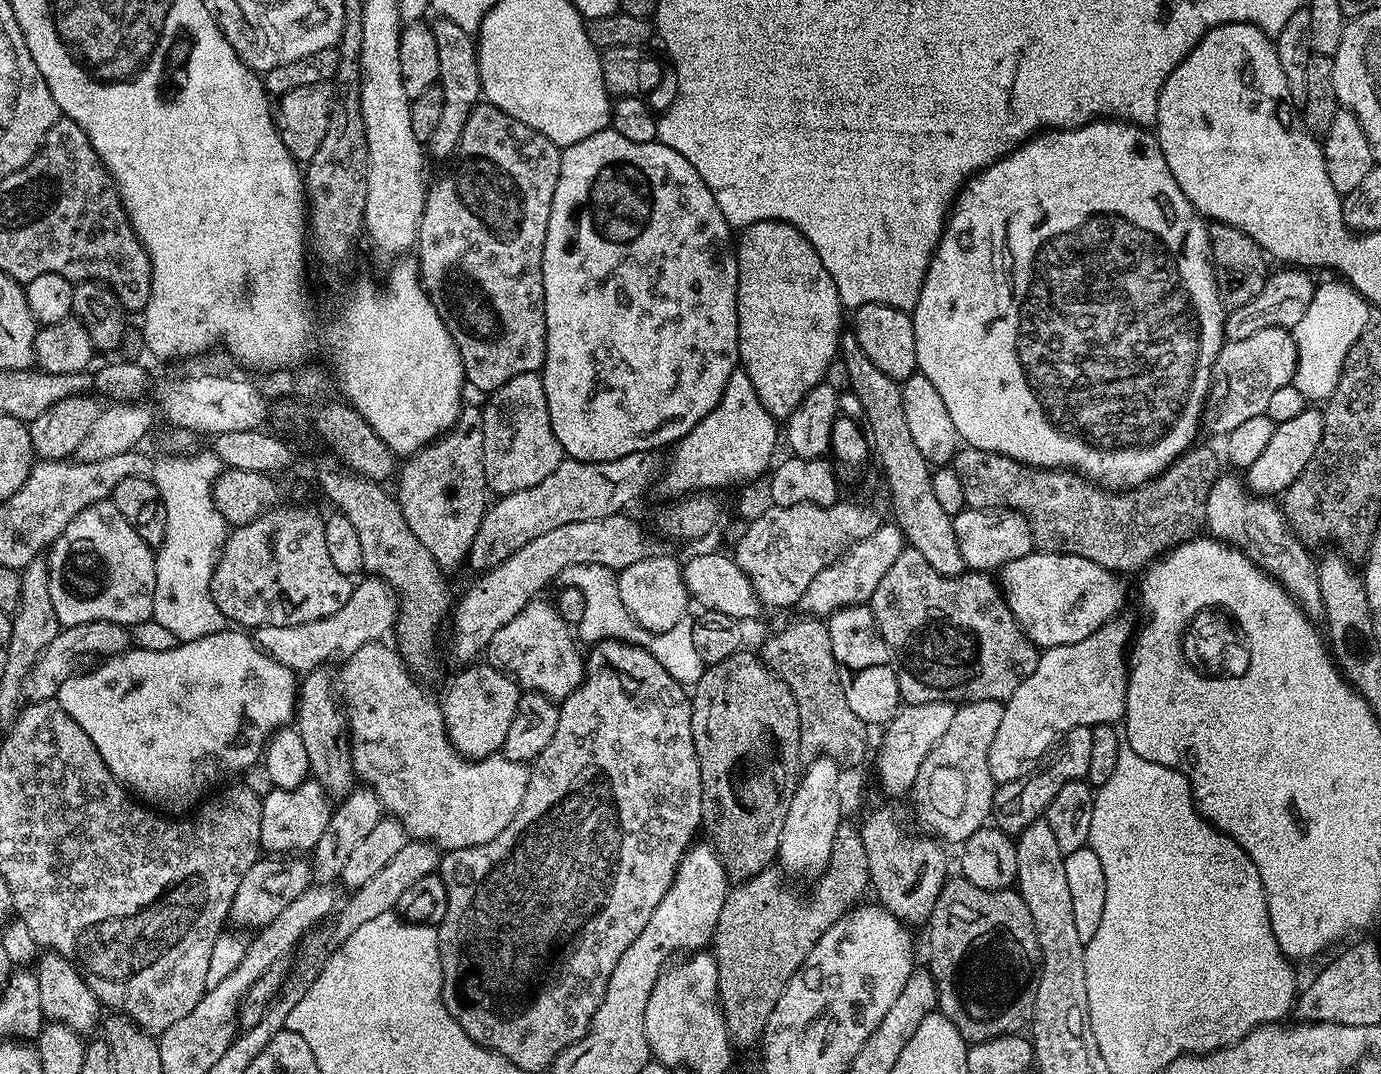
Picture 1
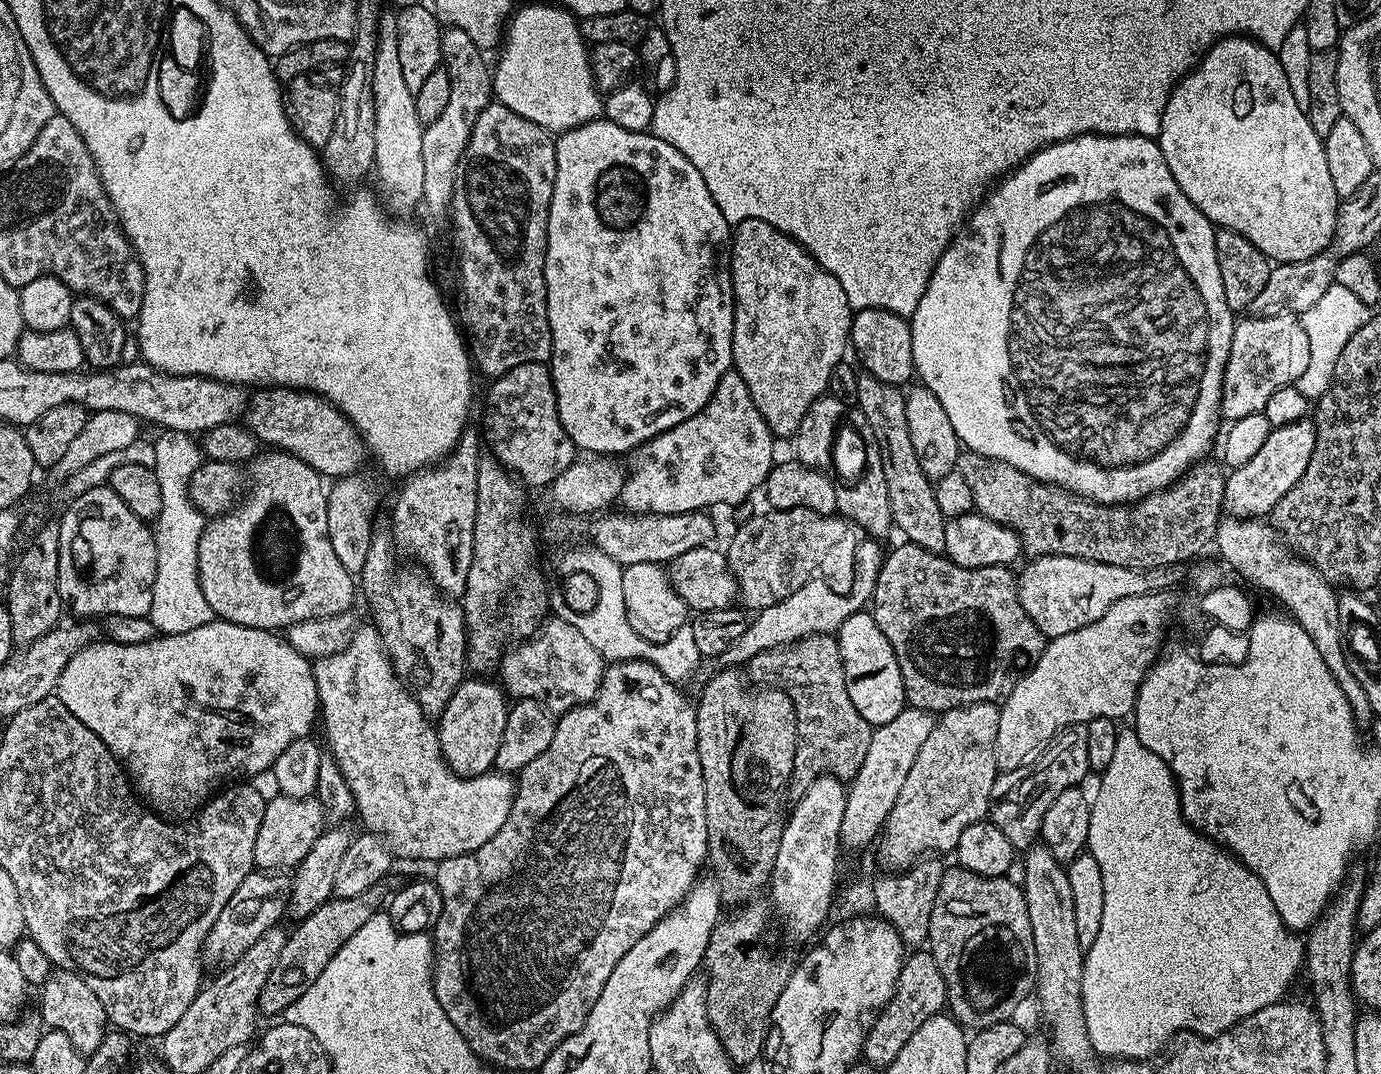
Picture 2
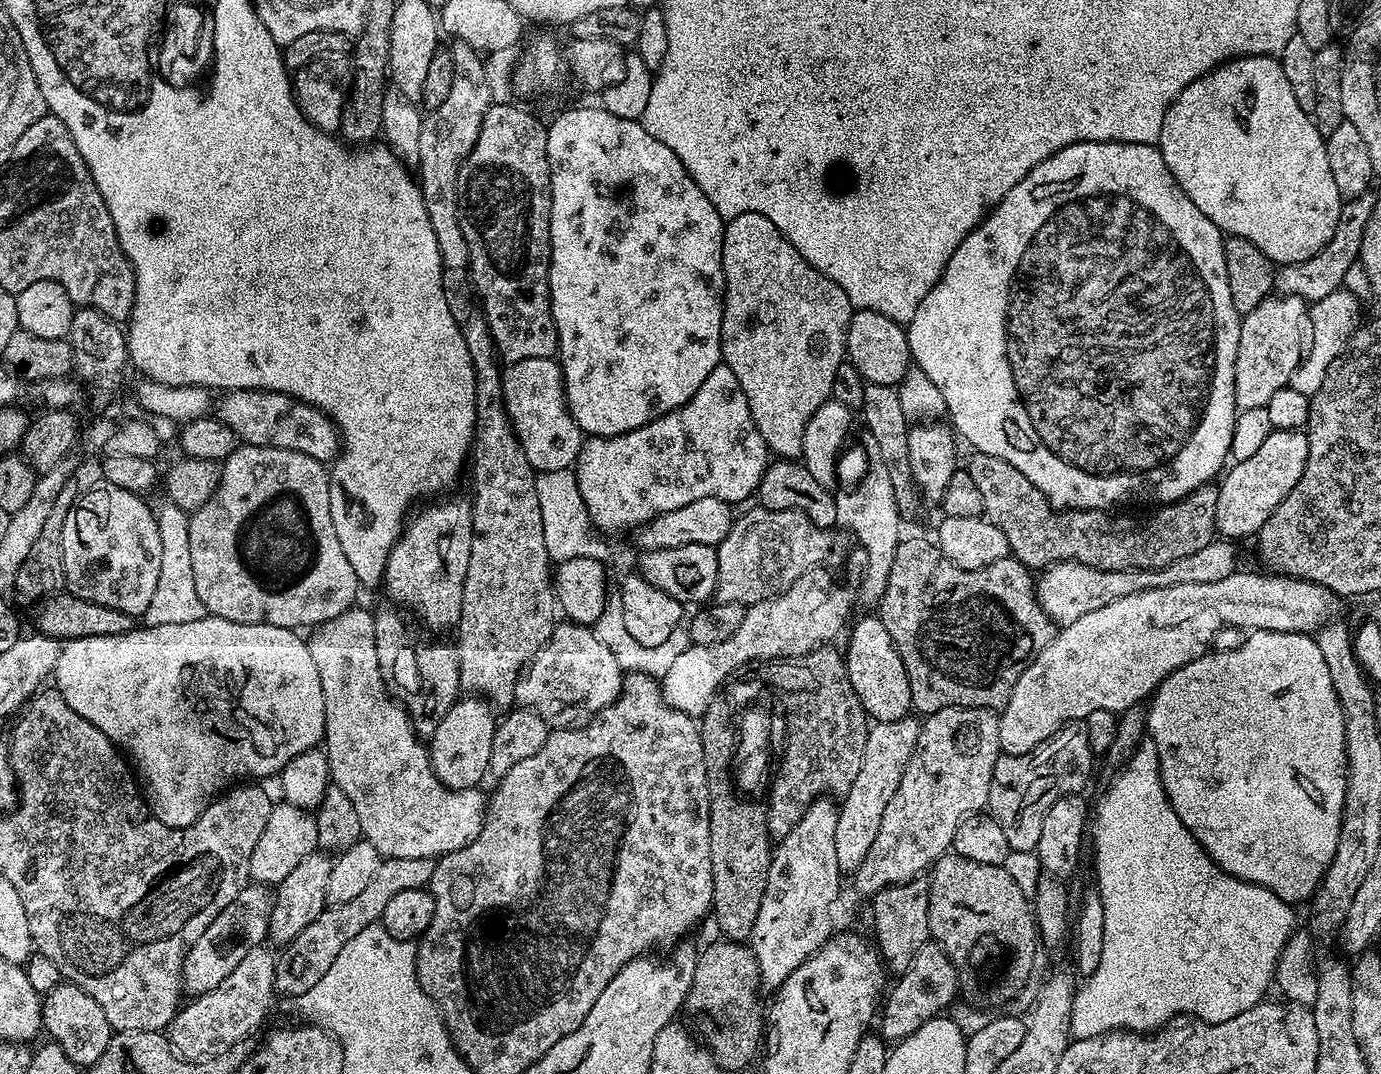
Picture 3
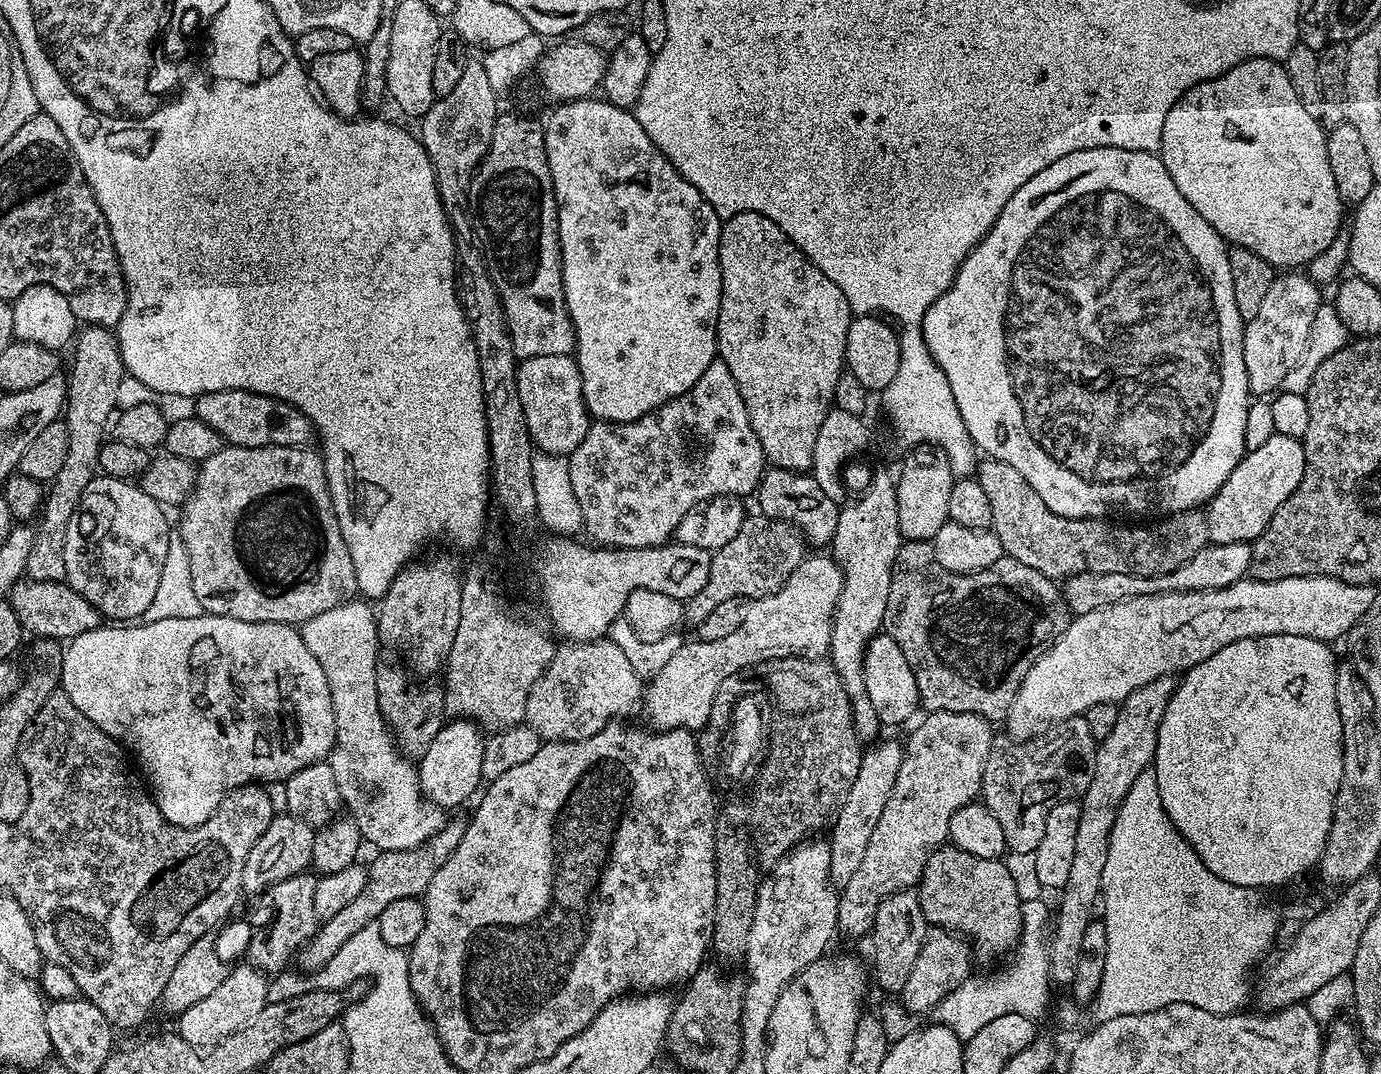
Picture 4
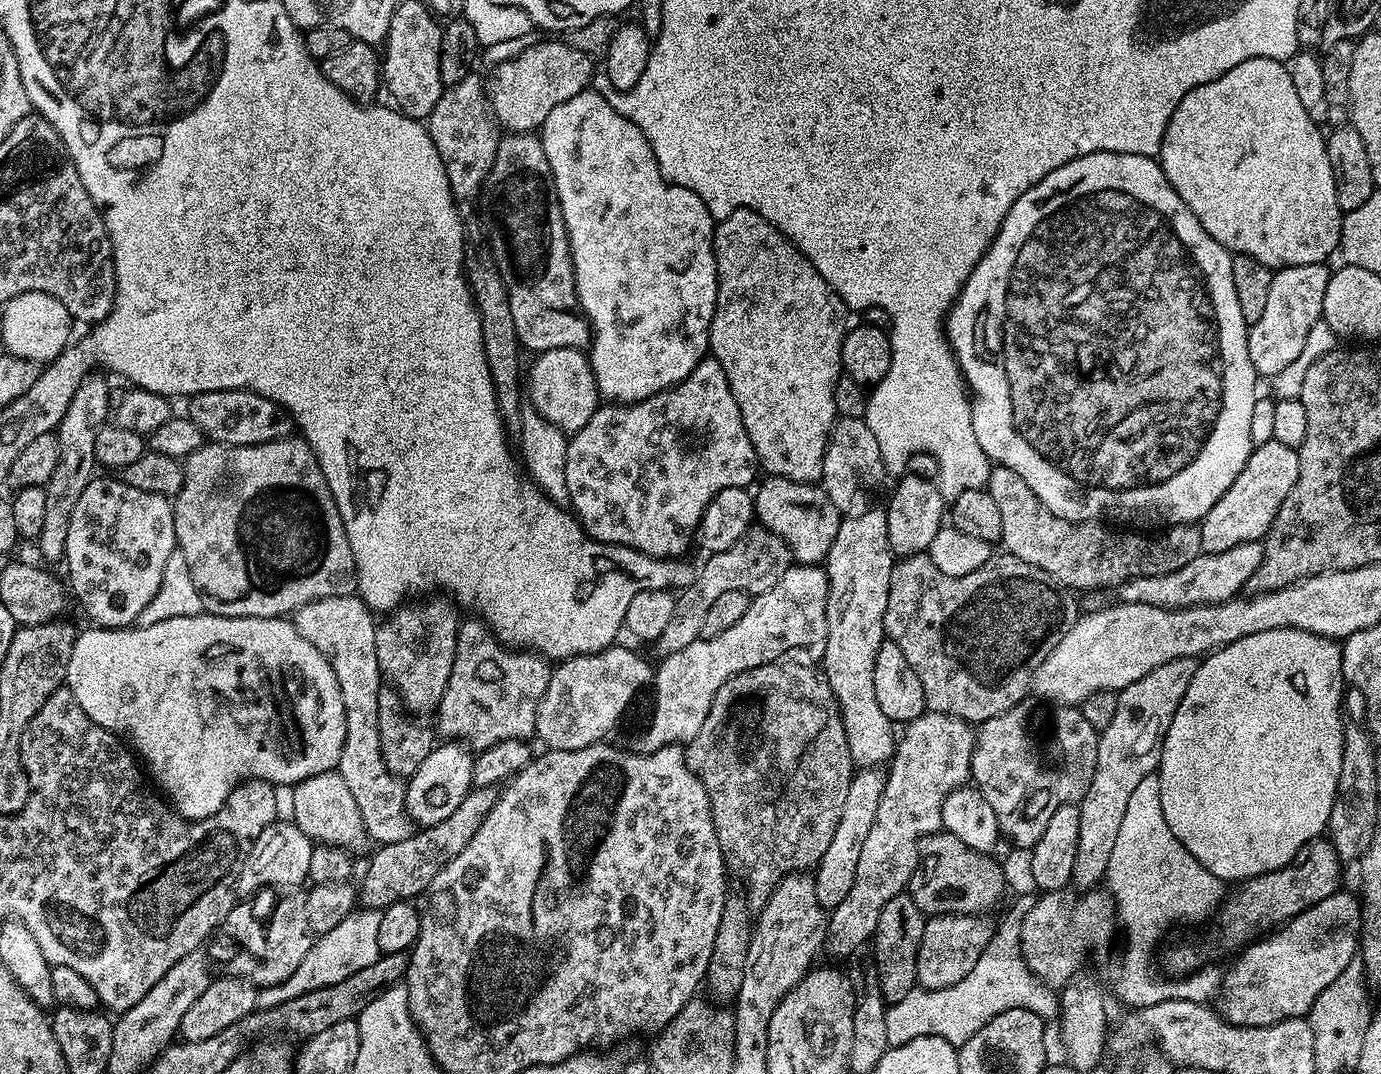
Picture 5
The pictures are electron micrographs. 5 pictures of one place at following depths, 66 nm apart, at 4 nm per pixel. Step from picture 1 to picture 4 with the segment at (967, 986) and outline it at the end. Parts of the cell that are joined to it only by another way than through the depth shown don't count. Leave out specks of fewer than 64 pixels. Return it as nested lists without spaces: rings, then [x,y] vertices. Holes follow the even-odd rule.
[[[948,842],[929,851],[928,861],[920,875],[918,895],[922,914],[928,919],[929,925],[936,930],[947,930],[970,938],[975,945],[974,956],[977,961],[992,960],[1003,952],[1011,953],[1013,948],[1019,945],[1026,928],[1026,916],[1024,920],[1023,914],[1020,913],[1020,888],[1016,885],[1011,870],[1004,863],[1003,859],[991,860],[966,854],[966,850],[958,850],[955,844]]]

